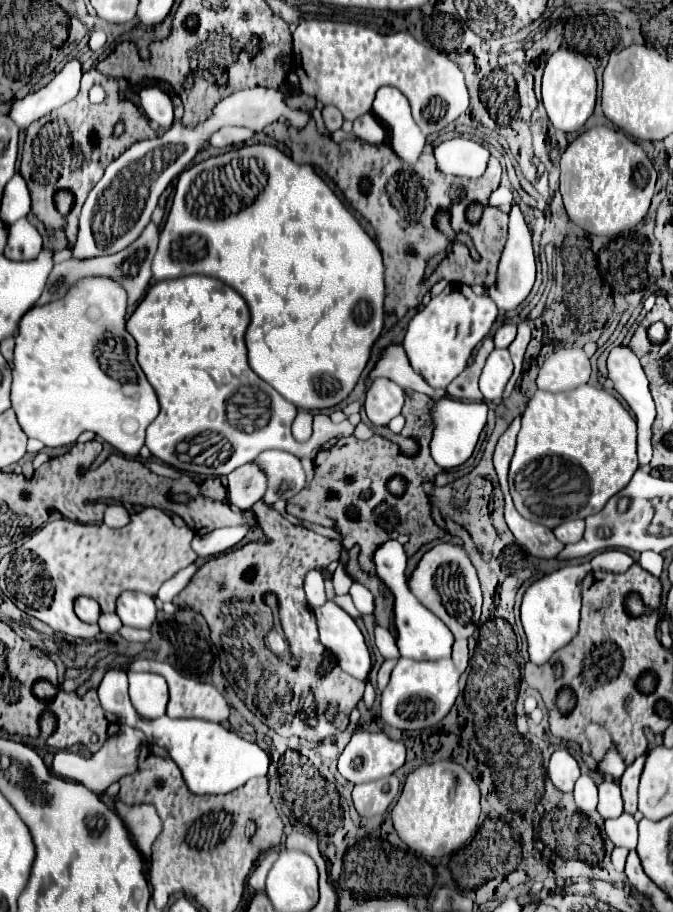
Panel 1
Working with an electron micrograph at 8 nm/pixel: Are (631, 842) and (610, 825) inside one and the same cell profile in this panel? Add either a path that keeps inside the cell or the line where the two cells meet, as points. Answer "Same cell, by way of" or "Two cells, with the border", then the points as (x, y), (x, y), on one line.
Same cell, by way of (620, 834)

